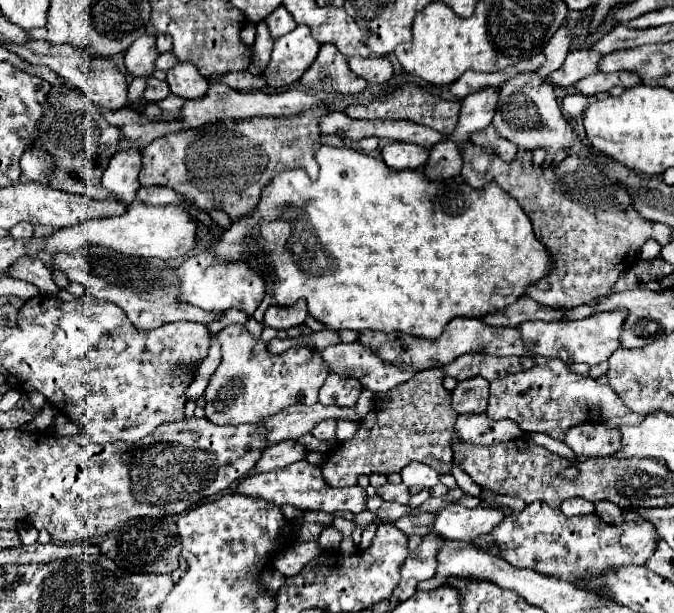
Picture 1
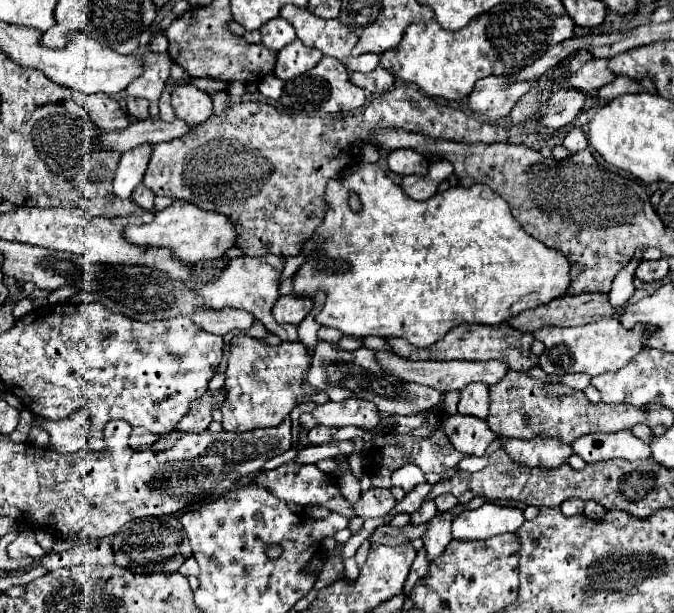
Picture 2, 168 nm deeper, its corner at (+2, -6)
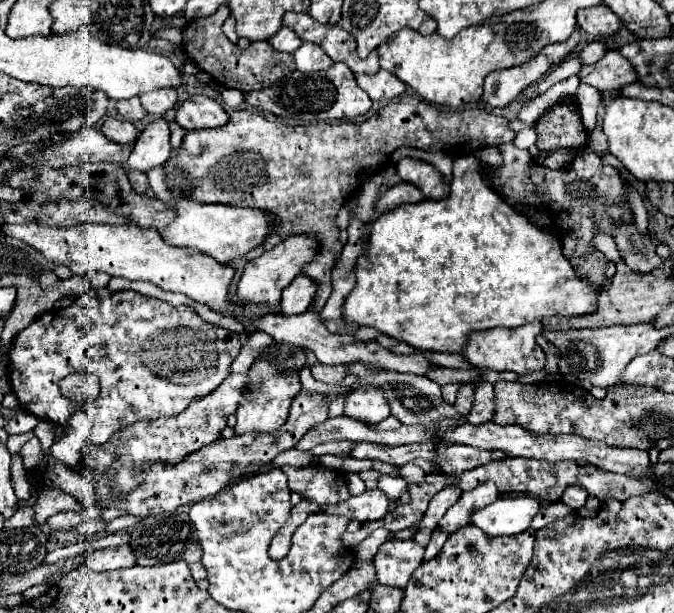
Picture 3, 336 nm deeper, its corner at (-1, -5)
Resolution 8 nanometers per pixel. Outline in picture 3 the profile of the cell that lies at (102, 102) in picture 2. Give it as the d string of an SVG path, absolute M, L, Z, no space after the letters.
M106 118L100 132L112 142L122 144L122 146L132 146L138 138L138 128L132 122L118 120L118 118Z

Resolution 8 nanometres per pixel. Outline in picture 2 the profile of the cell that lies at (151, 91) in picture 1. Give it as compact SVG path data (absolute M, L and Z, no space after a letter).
M127 97L127 113L133 115L135 119L147 119L149 117L149 105L143 99Z

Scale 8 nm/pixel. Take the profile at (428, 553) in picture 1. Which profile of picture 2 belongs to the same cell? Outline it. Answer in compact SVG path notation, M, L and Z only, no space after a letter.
M475 497L471 503L467 505L457 505L451 513L445 515L437 515L429 521L429 527L423 535L423 543L425 543L425 551L427 551L427 561L431 563L435 557L439 557L443 553L443 549L449 545L451 541L451 519L465 511L465 509L479 509L483 505L483 497Z

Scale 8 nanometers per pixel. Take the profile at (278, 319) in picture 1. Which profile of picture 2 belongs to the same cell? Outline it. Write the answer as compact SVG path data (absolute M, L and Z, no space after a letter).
M285 295L279 297L275 307L273 307L273 317L279 325L283 323L293 323L299 325L313 309L313 301L307 297L293 297L293 295Z

